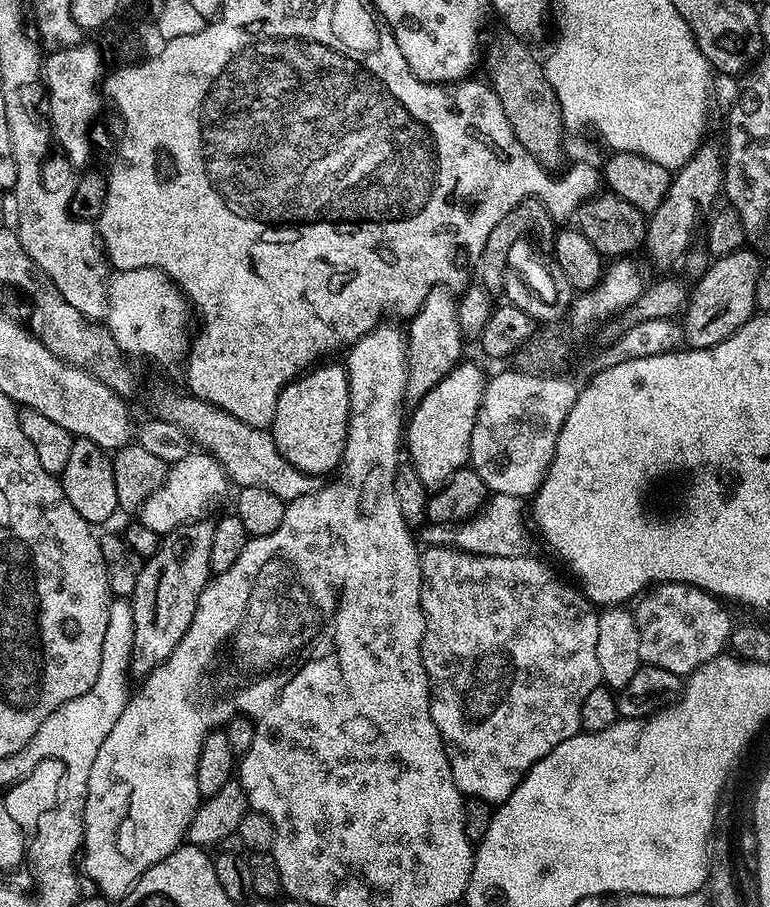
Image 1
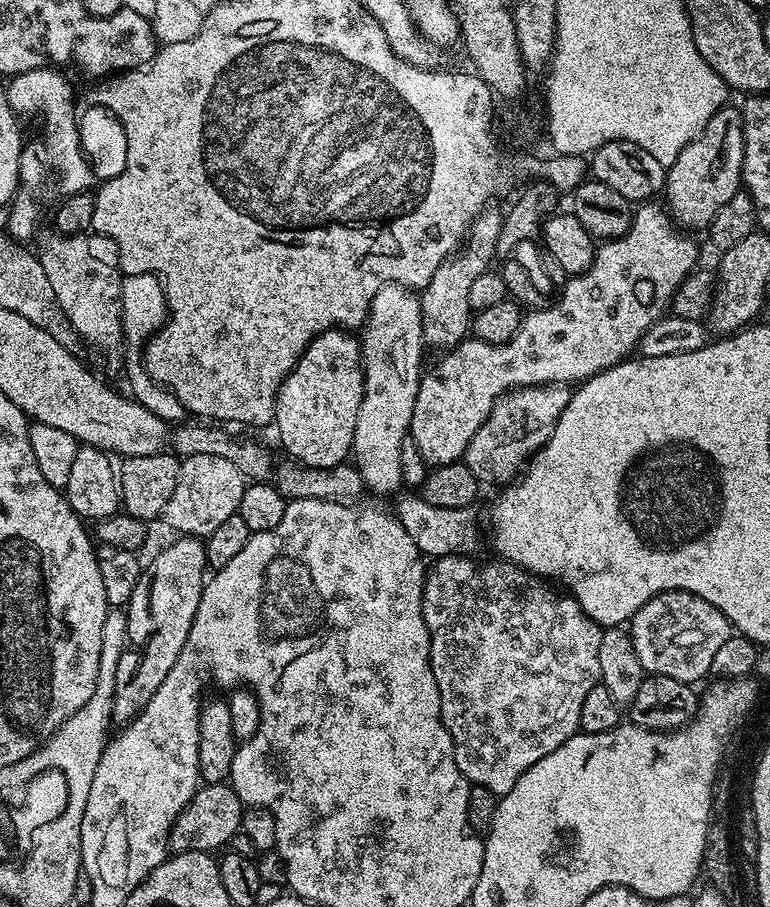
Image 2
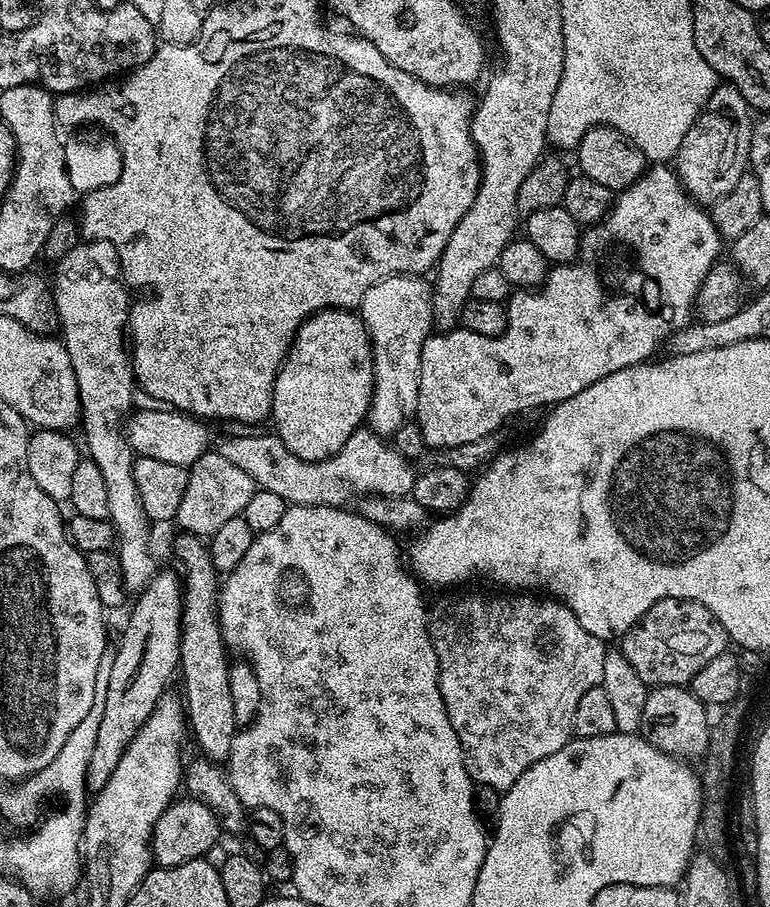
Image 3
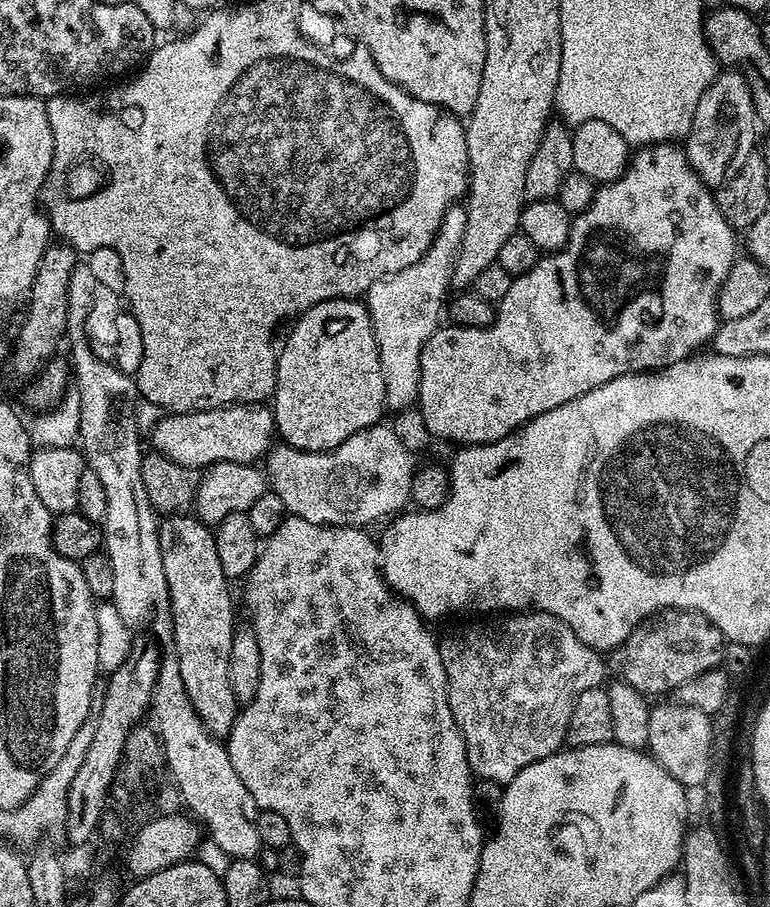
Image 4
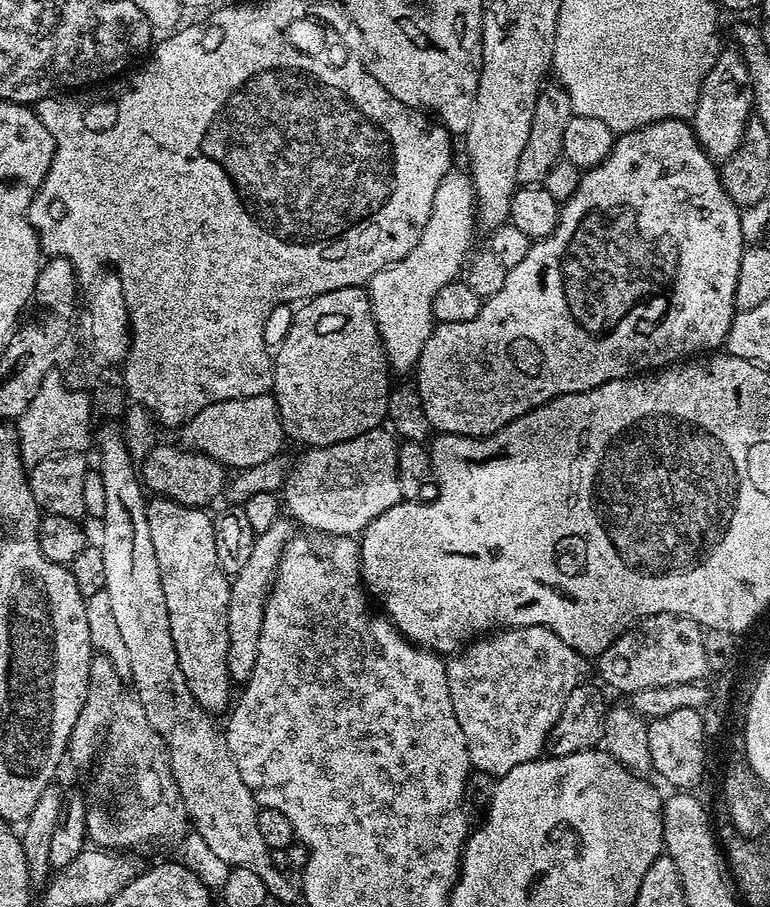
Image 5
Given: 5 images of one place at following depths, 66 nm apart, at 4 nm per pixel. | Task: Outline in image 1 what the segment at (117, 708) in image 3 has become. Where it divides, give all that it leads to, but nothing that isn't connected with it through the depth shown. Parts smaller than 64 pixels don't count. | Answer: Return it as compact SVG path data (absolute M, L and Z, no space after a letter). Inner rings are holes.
M199 522L184 524L159 541L154 555L143 561L136 573L136 585L130 593L134 610L133 677L144 678L166 662L182 642L182 634L194 618L198 598L213 575L210 566L210 545L214 539L212 524Z

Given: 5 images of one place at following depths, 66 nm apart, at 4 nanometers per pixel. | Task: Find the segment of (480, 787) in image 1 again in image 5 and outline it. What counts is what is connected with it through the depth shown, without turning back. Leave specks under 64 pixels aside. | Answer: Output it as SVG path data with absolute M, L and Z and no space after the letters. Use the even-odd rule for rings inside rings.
M542 626L510 628L489 635L469 648L472 648L469 652L452 658L457 660L447 661L450 698L454 702L458 726L462 726L462 734L466 734L466 746L473 769L499 778L510 770L545 755L548 736L554 730L566 706L566 700L575 688L589 679L589 661L582 653L562 642L558 634Z

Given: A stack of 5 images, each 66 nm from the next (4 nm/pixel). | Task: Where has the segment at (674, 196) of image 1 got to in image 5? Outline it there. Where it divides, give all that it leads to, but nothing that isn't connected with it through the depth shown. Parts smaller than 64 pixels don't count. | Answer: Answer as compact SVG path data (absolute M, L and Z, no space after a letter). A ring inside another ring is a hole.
M740 60L737 61L730 63L725 68L712 92L710 90L701 95L699 106L692 117L693 132L696 133L700 144L706 149L709 156L717 162L727 161L740 151L747 137L748 122L754 114L753 78L747 64Z

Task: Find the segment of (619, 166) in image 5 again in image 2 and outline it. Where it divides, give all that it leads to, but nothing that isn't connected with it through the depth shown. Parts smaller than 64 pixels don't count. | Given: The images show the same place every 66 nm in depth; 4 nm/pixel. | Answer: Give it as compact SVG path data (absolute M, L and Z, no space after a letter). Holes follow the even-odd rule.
M644 202L633 211L632 224L628 228L625 236L620 236L617 240L603 241L597 247L594 254L594 262L590 266L590 270L586 270L583 276L570 276L563 282L564 293L557 298L556 304L541 306L535 310L529 311L527 315L521 319L518 328L518 334L514 334L514 338L510 338L510 342L505 344L487 344L475 338L466 338L461 344L456 344L443 353L444 356L432 369L425 371L420 378L418 386L418 394L414 402L414 414L412 415L412 426L410 429L410 439L416 443L418 450L422 454L425 464L429 466L439 466L442 464L455 464L463 457L464 451L470 444L471 438L477 433L478 428L486 422L487 416L491 413L496 401L505 393L509 393L515 389L534 388L540 385L565 385L576 386L581 382L589 380L592 376L605 372L608 368L614 367L621 360L627 360L639 349L640 339L646 334L646 330L650 330L650 326L660 319L662 314L667 313L672 306L674 294L682 286L682 282L691 276L696 264L696 244L691 240L687 231L681 230L676 221L672 219L667 207L660 202Z

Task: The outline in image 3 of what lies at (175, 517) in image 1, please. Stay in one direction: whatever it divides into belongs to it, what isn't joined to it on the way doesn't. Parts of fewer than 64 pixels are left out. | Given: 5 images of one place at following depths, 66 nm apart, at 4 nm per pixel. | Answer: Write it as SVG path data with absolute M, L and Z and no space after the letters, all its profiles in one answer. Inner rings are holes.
M209 450L189 467L186 493L176 511L175 523L189 535L210 538L227 519L243 513L255 491L255 484L248 474L223 458L219 451Z

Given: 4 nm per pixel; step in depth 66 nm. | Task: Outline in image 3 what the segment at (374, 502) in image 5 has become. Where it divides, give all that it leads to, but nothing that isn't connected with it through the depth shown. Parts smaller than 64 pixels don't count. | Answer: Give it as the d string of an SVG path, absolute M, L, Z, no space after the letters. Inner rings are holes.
M361 427L350 438L346 446L325 460L316 464L298 458L286 450L282 438L269 436L232 436L218 445L223 458L234 462L243 473L248 474L257 489L265 488L270 494L278 494L290 506L313 504L327 508L343 508L359 496L407 496L411 493L418 472L413 465L396 451L387 439L381 438L371 428Z

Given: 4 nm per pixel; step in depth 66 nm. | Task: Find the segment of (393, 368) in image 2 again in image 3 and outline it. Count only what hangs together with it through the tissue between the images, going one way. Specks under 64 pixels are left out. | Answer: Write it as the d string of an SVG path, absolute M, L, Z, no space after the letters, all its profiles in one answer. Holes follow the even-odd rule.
M416 274L387 276L366 290L358 306L358 315L372 339L374 362L374 386L366 424L377 436L392 438L400 426L409 423L416 415L422 346L434 328L429 281Z

